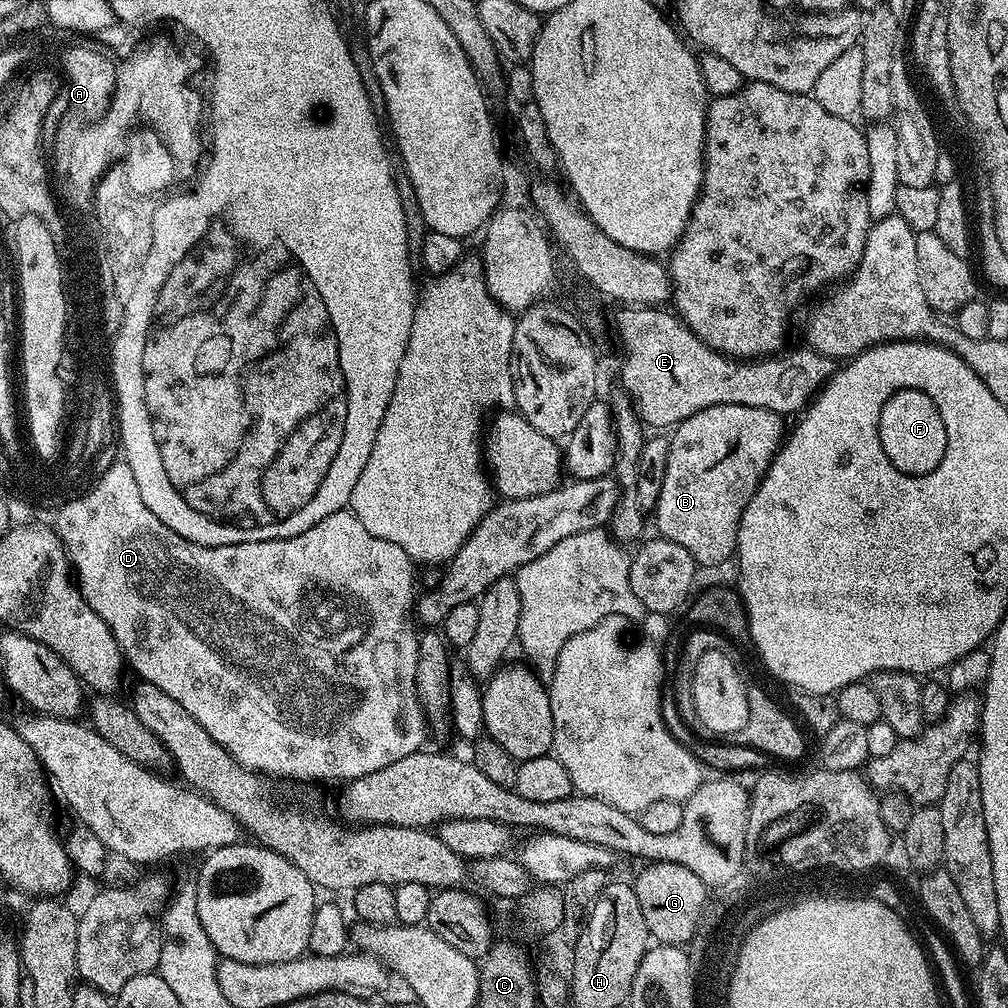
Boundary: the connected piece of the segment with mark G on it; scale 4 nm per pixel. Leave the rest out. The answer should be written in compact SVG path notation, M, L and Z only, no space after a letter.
M648 862L642 868L634 879L634 887L638 906L642 906L642 918L646 918L649 937L656 944L688 946L688 943L693 943L700 915L709 899L709 889L702 878L698 878L694 870L670 862Z

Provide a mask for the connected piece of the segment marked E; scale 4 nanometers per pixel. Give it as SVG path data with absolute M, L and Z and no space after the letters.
M624 306L620 310L616 316L616 336L620 339L621 350L624 351L624 361L620 364L618 384L632 399L632 405L636 407L642 424L652 430L671 429L686 418L698 414L698 410L706 410L707 407L719 404L761 407L762 410L781 414L796 411L799 413L836 373L838 367L833 357L823 356L807 346L801 346L797 352L785 351L779 358L747 360L725 356L723 352L716 352L710 346L706 346L706 342L699 340L679 316L671 311L663 312L663 307Z

